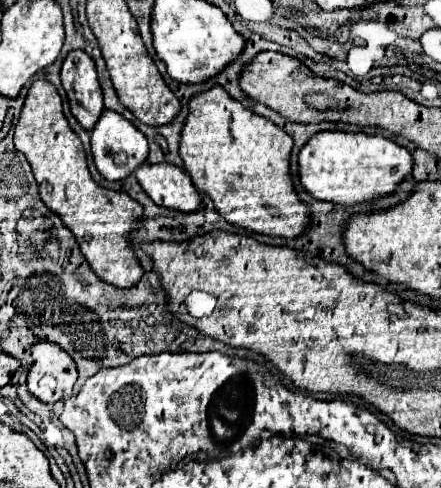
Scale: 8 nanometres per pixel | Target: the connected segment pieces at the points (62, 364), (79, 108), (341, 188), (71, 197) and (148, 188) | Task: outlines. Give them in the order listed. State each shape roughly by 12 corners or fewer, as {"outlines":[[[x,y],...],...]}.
{"outlines":[[[34,343],[28,391],[44,403],[70,397],[76,363],[56,343]],[[70,51],[60,79],[72,115],[92,129],[104,109],[92,57]],[[382,135],[312,137],[312,197],[354,205],[410,173]],[[50,81],[16,123],[40,197],[94,273],[132,287],[140,203],[94,183]],[[142,163],[134,175],[156,205],[196,211],[200,193],[176,165]]]}

